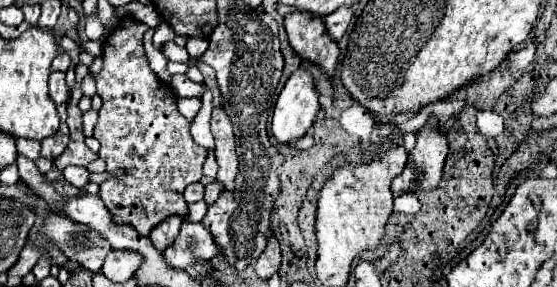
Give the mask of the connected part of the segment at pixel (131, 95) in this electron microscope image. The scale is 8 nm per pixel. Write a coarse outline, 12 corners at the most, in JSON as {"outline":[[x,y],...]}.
{"outline":[[133,17],[103,41],[95,137],[115,221],[187,215],[203,177]]}

